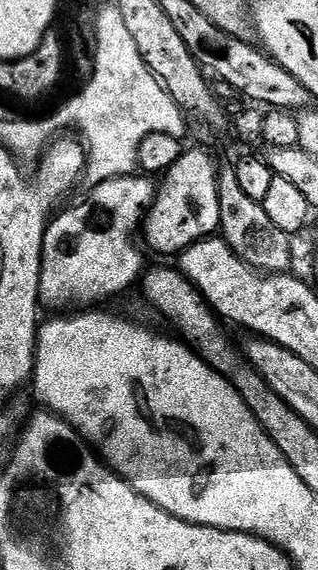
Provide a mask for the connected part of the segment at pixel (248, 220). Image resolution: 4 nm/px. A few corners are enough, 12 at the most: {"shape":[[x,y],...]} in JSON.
{"shape":[[233,165],[218,172],[220,236],[240,260],[286,272],[291,235],[248,200]]}

